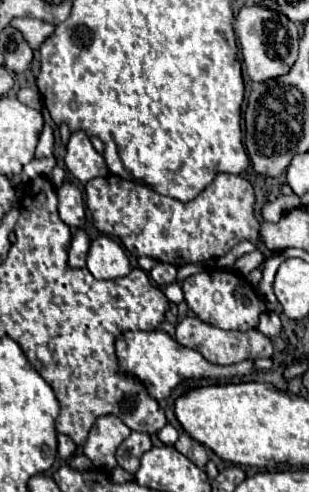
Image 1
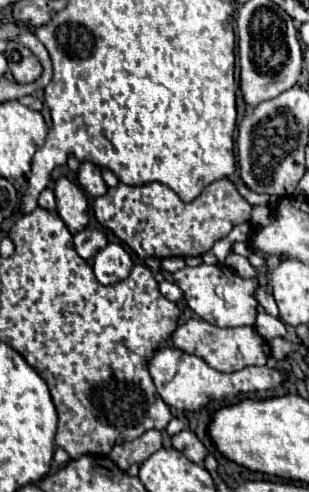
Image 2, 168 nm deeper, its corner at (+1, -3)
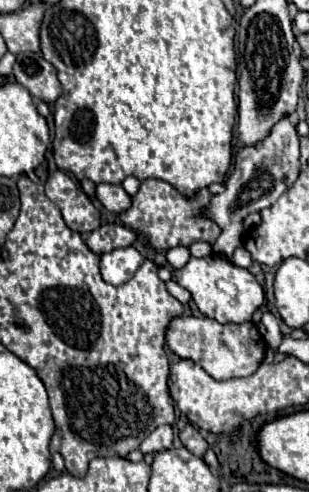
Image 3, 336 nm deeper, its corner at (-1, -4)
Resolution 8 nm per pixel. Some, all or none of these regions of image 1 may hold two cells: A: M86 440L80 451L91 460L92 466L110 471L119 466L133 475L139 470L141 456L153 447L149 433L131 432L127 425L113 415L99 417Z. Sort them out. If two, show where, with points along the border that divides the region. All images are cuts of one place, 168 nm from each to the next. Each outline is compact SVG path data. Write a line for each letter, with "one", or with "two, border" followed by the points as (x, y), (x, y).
A: two, border (132, 432), (116, 447), (114, 456), (118, 465)

